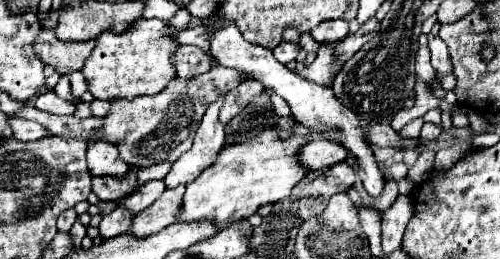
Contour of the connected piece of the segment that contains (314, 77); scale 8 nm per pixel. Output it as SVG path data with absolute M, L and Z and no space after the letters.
M321 44L315 62L311 66L307 66L307 70L303 72L303 78L317 82L317 84L331 86L335 74L339 74L341 68L343 68L343 62L339 62L339 56L335 54L335 50L331 46Z

